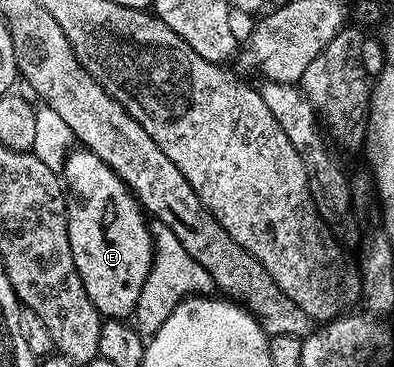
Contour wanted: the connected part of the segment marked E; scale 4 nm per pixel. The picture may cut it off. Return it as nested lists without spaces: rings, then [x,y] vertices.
[[[73,149],[65,157],[62,181],[66,187],[68,203],[70,252],[74,256],[74,268],[78,268],[78,276],[82,276],[86,296],[90,296],[94,308],[105,319],[127,319],[136,310],[142,286],[152,268],[152,231],[149,223],[144,223],[145,211],[137,202],[135,194],[128,189],[128,185],[102,159],[86,149]]]

